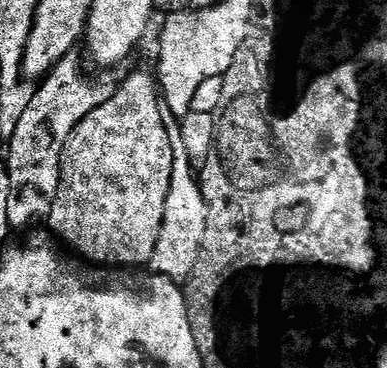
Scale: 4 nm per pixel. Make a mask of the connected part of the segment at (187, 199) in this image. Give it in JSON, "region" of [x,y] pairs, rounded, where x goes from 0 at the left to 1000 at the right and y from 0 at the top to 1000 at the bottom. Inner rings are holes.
{"region":[[[457,459],[442,484],[442,522],[426,546],[426,590],[416,633],[406,644],[406,677],[395,677],[388,734],[429,758],[478,764],[499,742],[525,674],[535,620],[535,549],[514,508],[506,467],[494,459]]]}

